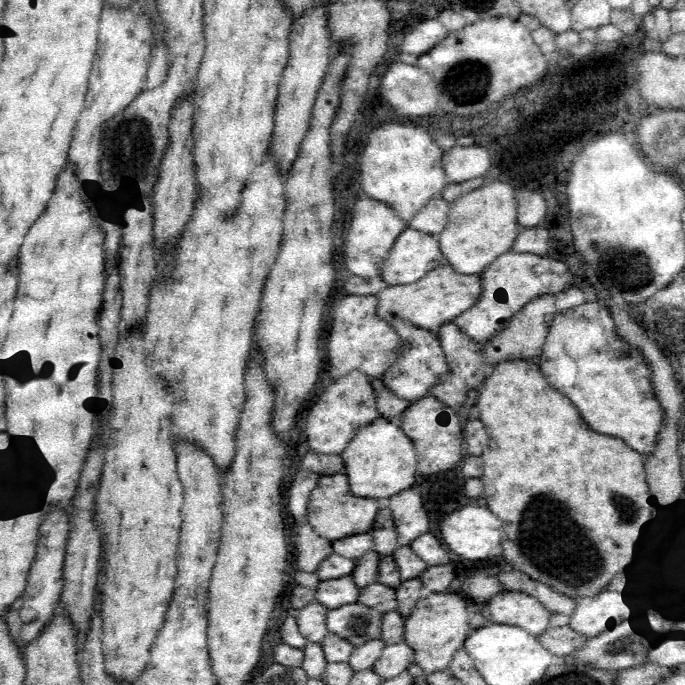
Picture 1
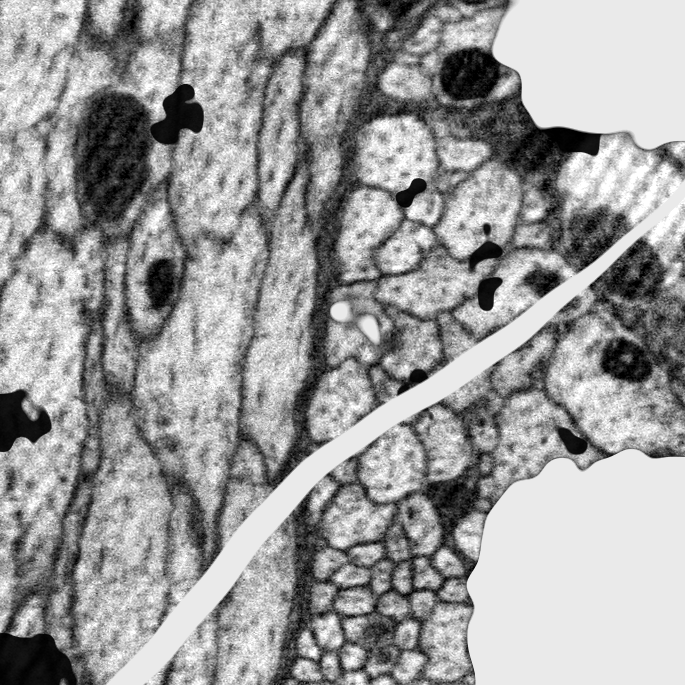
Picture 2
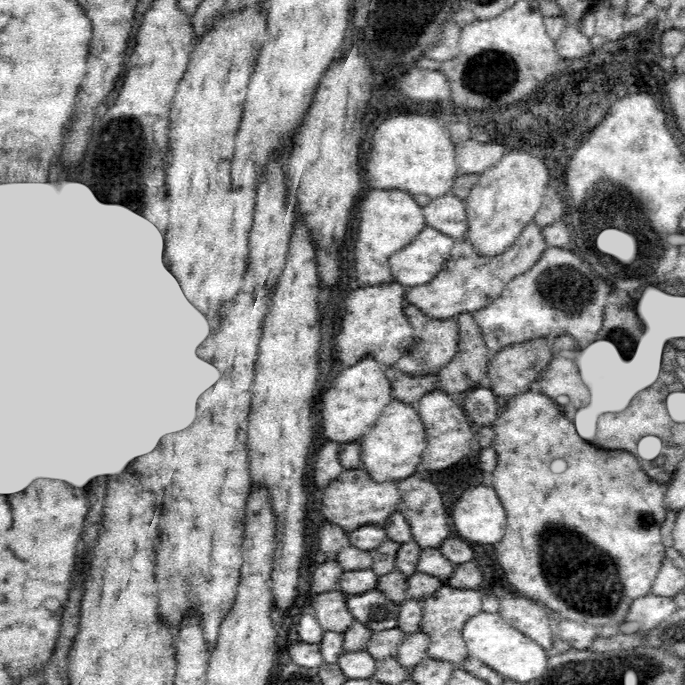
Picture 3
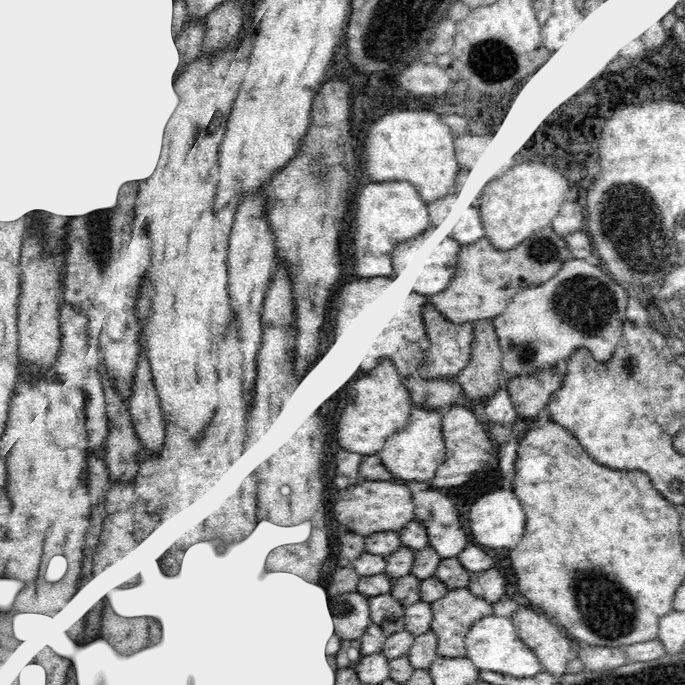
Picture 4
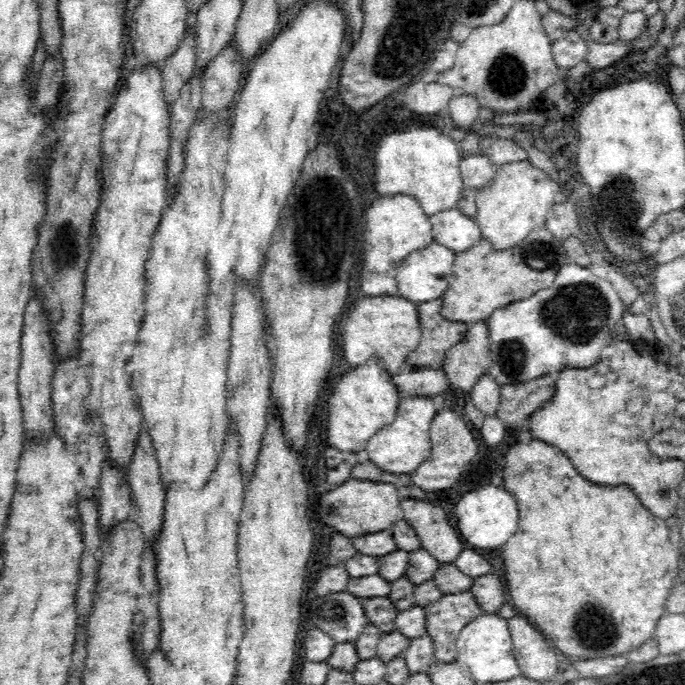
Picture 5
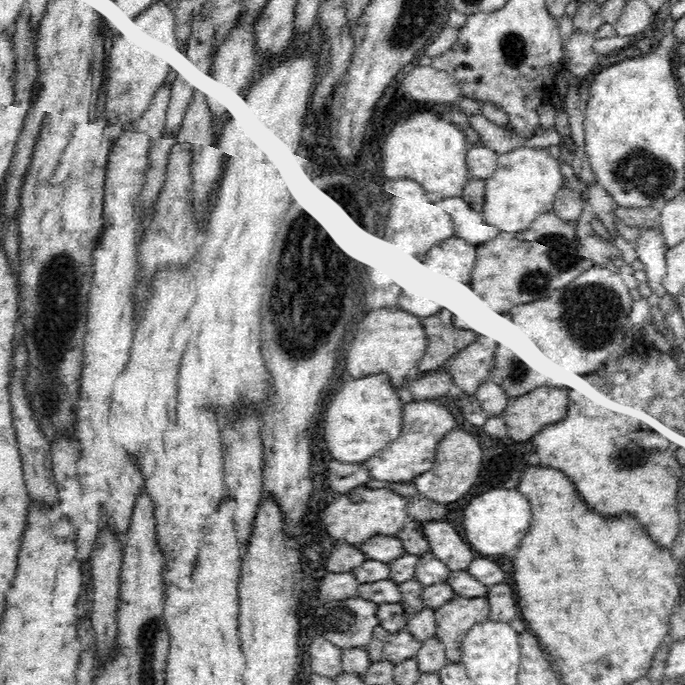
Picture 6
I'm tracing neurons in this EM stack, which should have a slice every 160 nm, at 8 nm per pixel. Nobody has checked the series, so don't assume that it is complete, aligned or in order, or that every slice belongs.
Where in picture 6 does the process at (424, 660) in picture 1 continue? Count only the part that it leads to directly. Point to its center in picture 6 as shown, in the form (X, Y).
(453, 619)

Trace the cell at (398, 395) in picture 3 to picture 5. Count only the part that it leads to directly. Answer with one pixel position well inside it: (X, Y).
(424, 382)

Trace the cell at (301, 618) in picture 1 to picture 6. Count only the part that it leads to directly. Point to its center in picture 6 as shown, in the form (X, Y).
(350, 622)

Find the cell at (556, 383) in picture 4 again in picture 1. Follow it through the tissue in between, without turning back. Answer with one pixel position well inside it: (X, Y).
(522, 339)

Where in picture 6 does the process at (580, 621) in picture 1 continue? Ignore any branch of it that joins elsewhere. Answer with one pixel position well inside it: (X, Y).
(684, 654)

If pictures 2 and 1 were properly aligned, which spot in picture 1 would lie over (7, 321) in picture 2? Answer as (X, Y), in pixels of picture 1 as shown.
(16, 331)

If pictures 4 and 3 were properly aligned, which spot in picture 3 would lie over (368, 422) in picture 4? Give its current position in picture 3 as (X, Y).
(354, 411)

